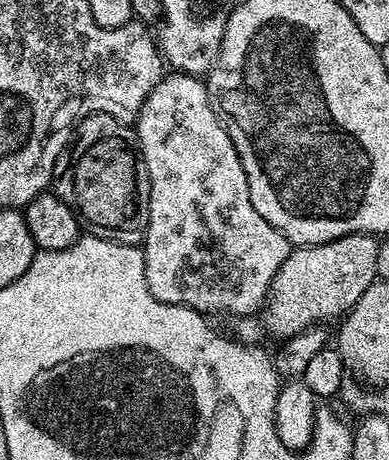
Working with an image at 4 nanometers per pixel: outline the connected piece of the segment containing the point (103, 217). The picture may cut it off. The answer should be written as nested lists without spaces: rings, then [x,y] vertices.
[[[89,114],[80,124],[76,124],[73,133],[73,139],[66,152],[55,161],[55,175],[53,177],[53,191],[56,196],[61,197],[66,204],[70,206],[80,221],[92,224],[94,231],[103,235],[107,240],[116,240],[122,244],[142,245],[147,227],[149,226],[149,174],[145,170],[145,162],[139,154],[139,139],[135,136],[134,127],[117,122],[117,118],[113,118],[109,114]]]

